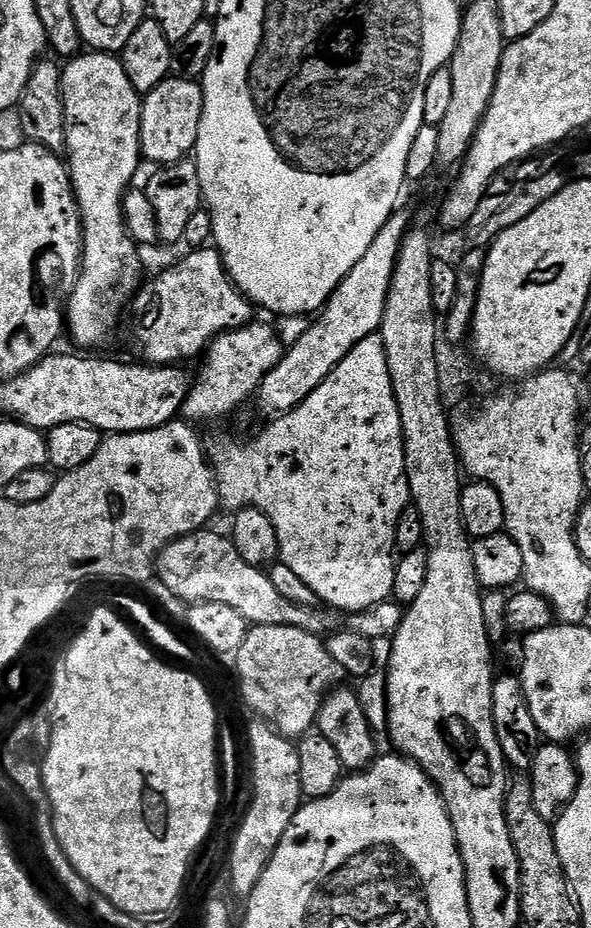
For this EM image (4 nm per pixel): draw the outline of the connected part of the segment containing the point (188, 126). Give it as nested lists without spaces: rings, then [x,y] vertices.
[[[169,75],[143,97],[140,106],[140,150],[152,166],[177,164],[195,153],[198,126],[202,126],[204,86],[200,80],[187,80]]]

